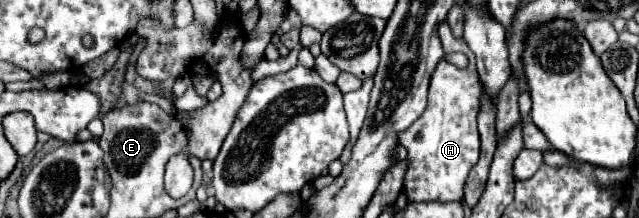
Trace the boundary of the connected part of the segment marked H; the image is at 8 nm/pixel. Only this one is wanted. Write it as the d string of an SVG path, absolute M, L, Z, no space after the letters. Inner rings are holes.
M441 22L437 36L443 44L443 52L463 52L469 58L467 68L457 68L445 58L439 60L431 74L427 108L421 118L417 118L407 130L397 134L397 142L407 148L407 170L403 176L403 192L409 202L459 202L463 200L463 184L469 170L479 160L479 132L477 132L477 112L481 82L475 70L475 56L465 44L465 40L455 40L451 36L449 24ZM421 134L417 140L415 136Z

